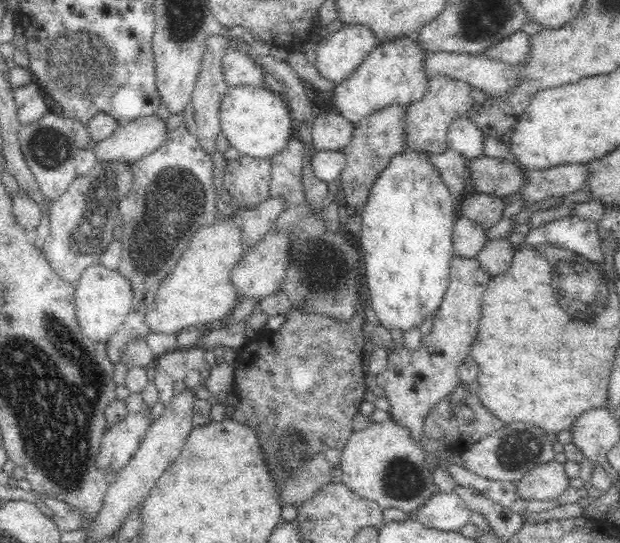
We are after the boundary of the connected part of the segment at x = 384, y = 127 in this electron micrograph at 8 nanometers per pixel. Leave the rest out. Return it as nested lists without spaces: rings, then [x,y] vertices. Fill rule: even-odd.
[[[397,103],[363,117],[354,130],[349,144],[342,148],[343,153],[345,153],[346,165],[338,180],[343,193],[345,193],[346,206],[362,208],[367,202],[370,188],[374,185],[379,173],[387,166],[391,157],[404,150],[406,146],[405,132],[403,132],[405,112],[407,112],[407,107]]]

